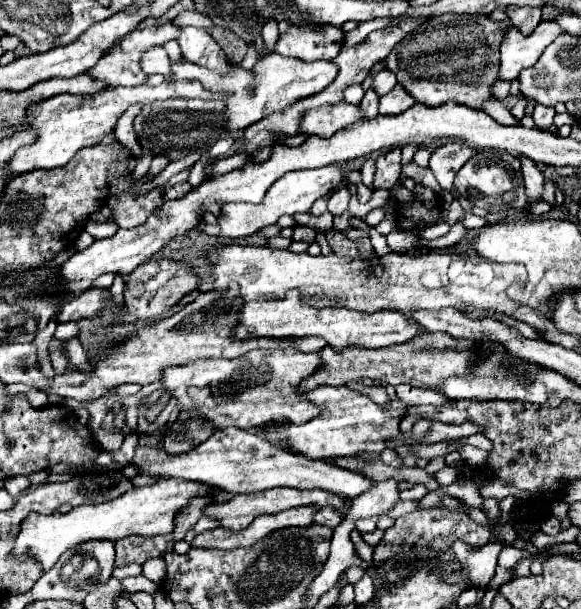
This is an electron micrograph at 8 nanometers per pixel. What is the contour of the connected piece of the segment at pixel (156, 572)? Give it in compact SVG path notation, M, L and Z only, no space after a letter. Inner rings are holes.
M162 558L148 560L148 562L144 564L144 576L150 578L154 584L160 584L162 576L166 576L166 566L162 564Z

